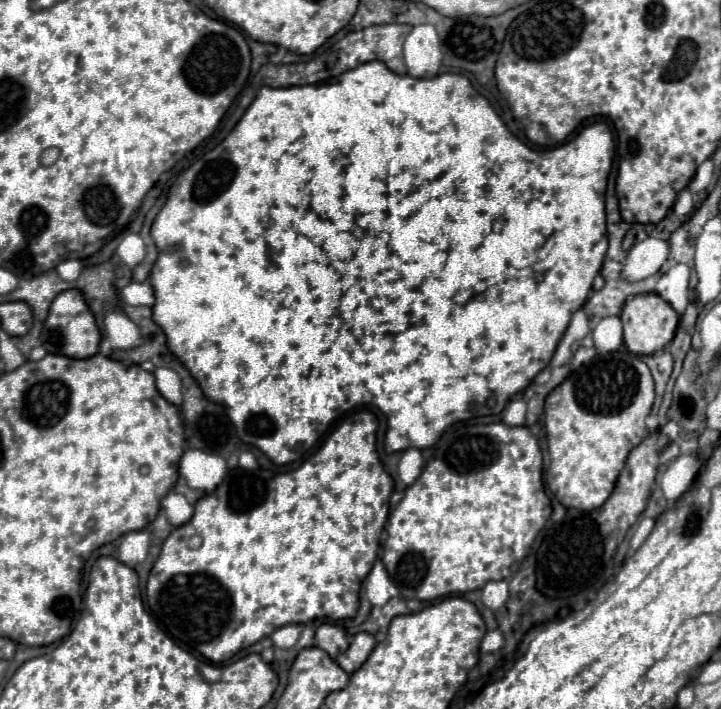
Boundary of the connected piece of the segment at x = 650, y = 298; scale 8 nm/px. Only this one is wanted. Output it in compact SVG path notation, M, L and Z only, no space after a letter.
M654 292L638 294L630 300L626 300L620 318L624 324L624 346L632 354L654 354L656 350L664 348L674 338L678 322L680 322L676 310L662 296L658 296Z

